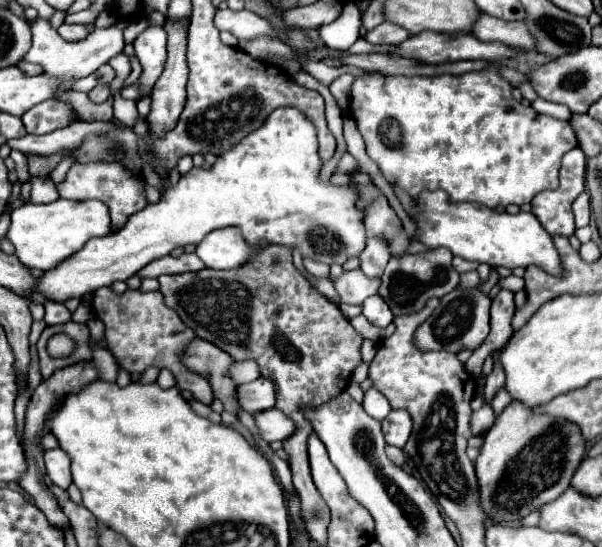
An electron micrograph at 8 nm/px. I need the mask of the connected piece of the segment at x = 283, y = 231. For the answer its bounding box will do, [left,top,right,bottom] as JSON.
[34,108,366,300]

